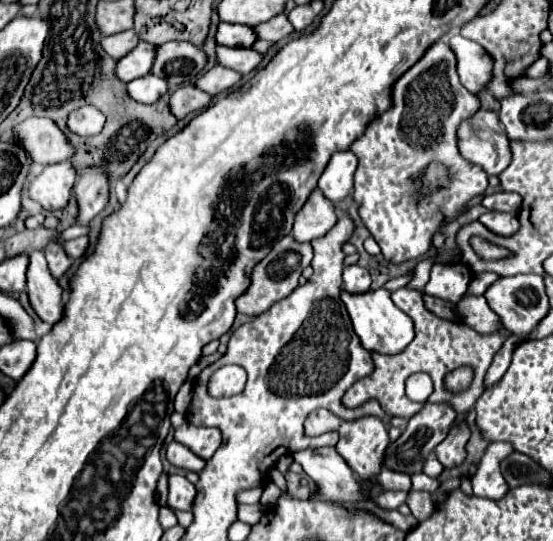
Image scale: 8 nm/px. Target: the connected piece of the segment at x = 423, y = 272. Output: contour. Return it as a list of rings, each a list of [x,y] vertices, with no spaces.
[[[428,257],[418,262],[415,267],[415,273],[413,279],[408,284],[411,289],[423,290],[424,286],[429,281],[429,274],[431,267],[433,266],[433,257]]]

